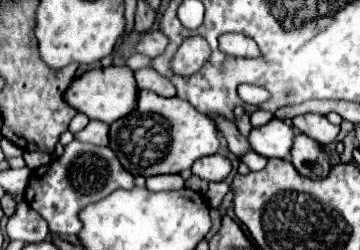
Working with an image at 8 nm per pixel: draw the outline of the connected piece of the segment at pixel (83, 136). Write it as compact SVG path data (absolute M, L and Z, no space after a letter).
M90 120L90 124L74 134L80 142L90 142L90 144L100 144L106 146L108 144L108 124L100 122L100 120Z

